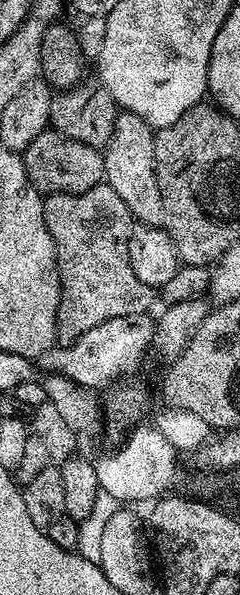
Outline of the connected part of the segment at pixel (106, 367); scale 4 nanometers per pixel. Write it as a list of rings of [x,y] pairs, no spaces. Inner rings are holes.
[[[152,313],[115,316],[111,320],[103,320],[103,324],[97,325],[96,328],[83,332],[83,336],[79,336],[74,342],[58,344],[43,352],[39,366],[42,366],[42,371],[51,374],[63,374],[80,386],[112,387],[125,380],[120,378],[125,378],[140,368],[149,345],[151,348],[154,342],[155,318]]]

